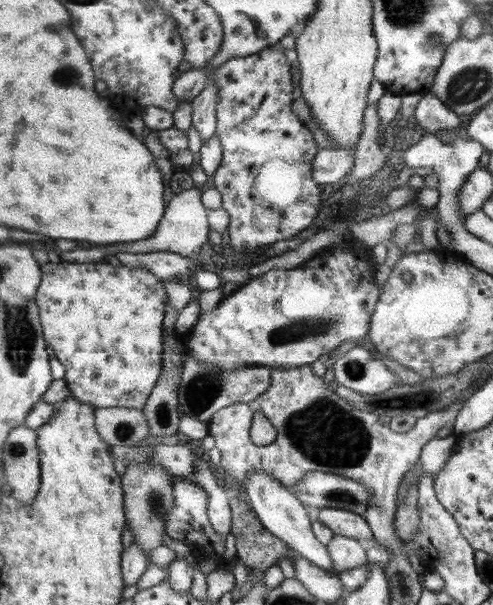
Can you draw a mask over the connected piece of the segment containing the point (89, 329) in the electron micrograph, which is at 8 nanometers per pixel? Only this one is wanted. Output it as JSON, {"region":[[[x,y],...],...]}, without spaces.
{"region":[[[60,262],[60,264],[42,264],[41,280],[36,293],[36,304],[40,312],[40,320],[42,328],[44,328],[43,338],[45,344],[50,344],[50,348],[56,352],[56,358],[64,364],[65,381],[72,397],[82,401],[84,404],[89,404],[95,408],[112,408],[113,406],[125,406],[126,408],[135,408],[141,410],[144,408],[148,397],[154,389],[157,380],[162,375],[162,353],[164,346],[162,345],[162,336],[164,336],[163,321],[165,317],[165,308],[168,305],[168,295],[165,287],[160,279],[152,276],[152,272],[144,270],[144,268],[128,268],[128,266],[118,266],[114,268],[110,264],[100,264],[100,262],[86,262],[86,264],[76,264],[76,262]]]}

